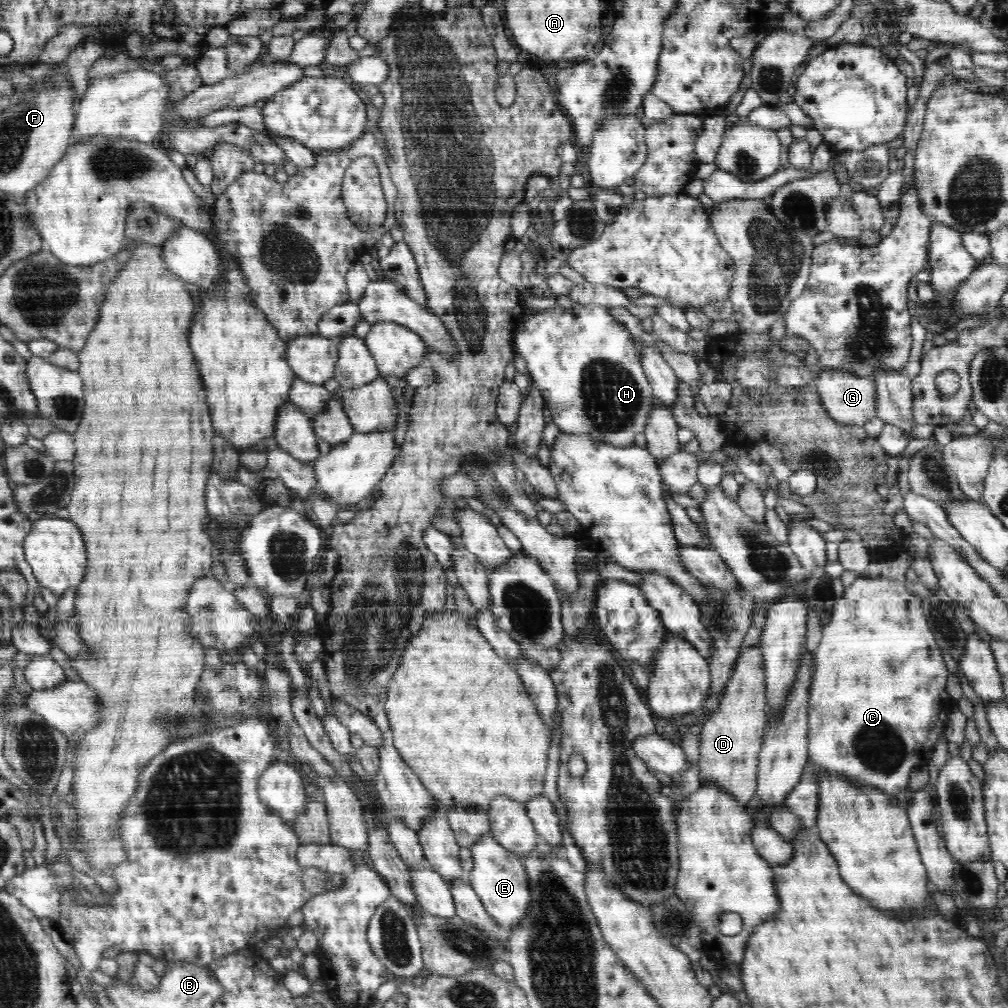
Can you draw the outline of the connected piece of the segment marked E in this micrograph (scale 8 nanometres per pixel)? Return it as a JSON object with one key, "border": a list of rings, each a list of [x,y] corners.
{"border":[[[491,833],[482,835],[469,847],[473,858],[468,883],[483,902],[486,912],[504,929],[520,926],[530,908],[530,887],[522,857],[504,848]]]}

